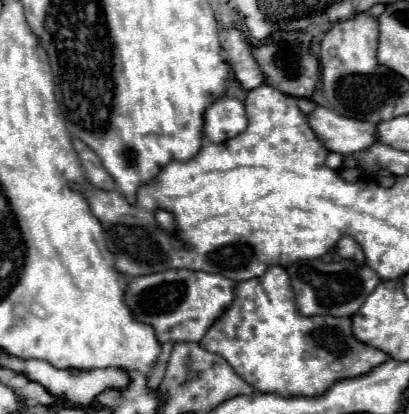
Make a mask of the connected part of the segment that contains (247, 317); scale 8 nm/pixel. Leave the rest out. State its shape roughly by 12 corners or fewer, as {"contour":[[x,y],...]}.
{"contour":[[282,266],[236,284],[200,346],[254,390],[320,396],[388,360],[300,316]]}

